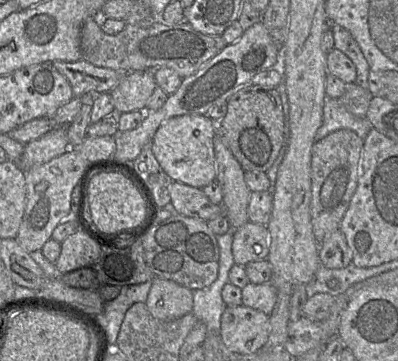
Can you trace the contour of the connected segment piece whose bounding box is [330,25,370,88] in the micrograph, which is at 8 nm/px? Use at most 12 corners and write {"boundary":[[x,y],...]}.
{"boundary":[[331,25],[334,48],[355,64],[354,83],[368,88],[370,68],[345,28]]}

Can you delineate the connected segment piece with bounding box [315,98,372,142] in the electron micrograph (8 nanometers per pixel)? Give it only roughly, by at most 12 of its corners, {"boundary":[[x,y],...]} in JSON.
{"boundary":[[327,98],[315,141],[341,129],[363,140],[369,121],[351,114],[338,99]]}

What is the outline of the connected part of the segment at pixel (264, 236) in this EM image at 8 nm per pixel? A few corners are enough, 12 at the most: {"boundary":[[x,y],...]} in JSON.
{"boundary":[[247,221],[232,231],[235,264],[267,259],[266,225]]}

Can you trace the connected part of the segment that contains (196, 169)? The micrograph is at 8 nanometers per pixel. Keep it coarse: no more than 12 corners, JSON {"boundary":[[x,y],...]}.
{"boundary":[[208,115],[170,118],[152,152],[176,182],[216,179],[217,124]]}

